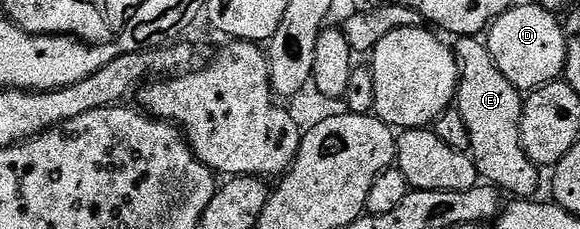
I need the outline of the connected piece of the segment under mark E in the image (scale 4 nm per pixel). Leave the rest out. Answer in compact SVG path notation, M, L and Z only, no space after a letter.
M460 36L455 39L454 53L456 55L457 62L460 63L460 83L456 89L456 101L454 103L455 109L460 111L462 120L466 120L466 128L470 131L470 157L476 164L476 173L485 183L491 184L496 187L497 190L503 192L505 195L511 196L516 200L528 200L533 197L532 194L540 186L540 174L541 171L534 165L531 160L526 156L526 152L522 148L522 136L520 135L520 121L524 115L524 103L525 99L522 97L521 91L514 88L514 84L510 84L510 80L506 80L506 76L502 76L502 72L498 72L498 64L494 64L494 56L490 56L488 51L487 41L481 40L476 36Z

